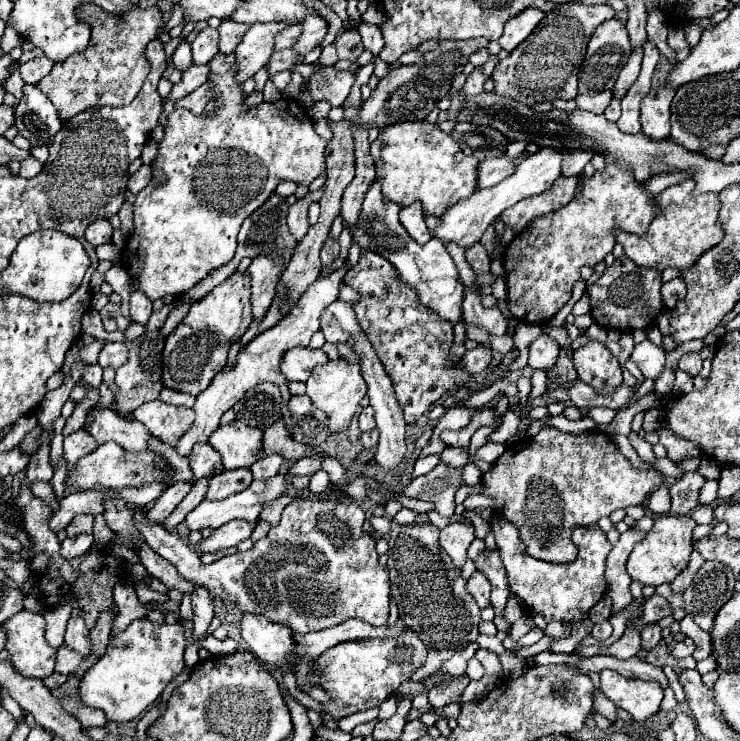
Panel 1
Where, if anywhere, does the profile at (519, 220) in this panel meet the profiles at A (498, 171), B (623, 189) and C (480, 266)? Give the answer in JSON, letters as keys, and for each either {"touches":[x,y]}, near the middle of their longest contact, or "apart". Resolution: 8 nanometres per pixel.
{"A":"apart","B":{"touches":[542,215]},"C":"apart"}

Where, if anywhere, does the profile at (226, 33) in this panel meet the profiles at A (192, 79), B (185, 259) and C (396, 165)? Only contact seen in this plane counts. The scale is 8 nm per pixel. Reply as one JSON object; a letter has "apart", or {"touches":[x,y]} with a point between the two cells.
{"A":"apart","B":{"touches":[226,54]},"C":"apart"}

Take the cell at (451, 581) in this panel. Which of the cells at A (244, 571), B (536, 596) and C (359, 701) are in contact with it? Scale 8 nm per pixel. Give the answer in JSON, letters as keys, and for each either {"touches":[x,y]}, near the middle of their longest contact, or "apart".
{"A":{"touches":[389,582]},"B":"apart","C":{"touches":[424,646]}}

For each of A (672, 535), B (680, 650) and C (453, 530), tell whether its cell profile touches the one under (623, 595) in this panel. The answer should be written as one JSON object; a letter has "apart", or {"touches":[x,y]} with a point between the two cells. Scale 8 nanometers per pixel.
{"A":{"touches":[628,557]},"B":"apart","C":"apart"}

